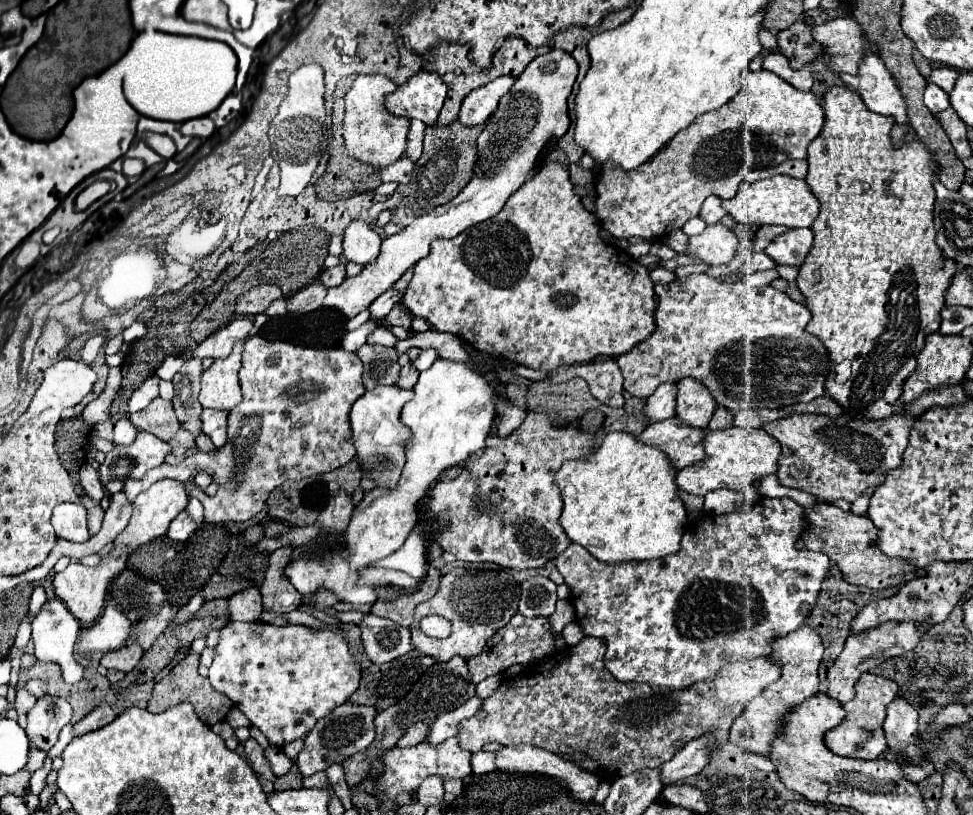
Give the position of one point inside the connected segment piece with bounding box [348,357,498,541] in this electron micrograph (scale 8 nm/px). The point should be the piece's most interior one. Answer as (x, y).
(452, 411)

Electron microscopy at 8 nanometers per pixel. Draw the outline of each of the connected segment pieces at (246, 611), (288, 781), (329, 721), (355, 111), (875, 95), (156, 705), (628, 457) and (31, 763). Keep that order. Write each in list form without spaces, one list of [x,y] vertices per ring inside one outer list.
[[[256,587],[230,597],[230,615],[234,621],[258,621],[262,615],[262,595]]]
[[[292,767],[286,775],[278,777],[274,781],[274,791],[282,791],[282,789],[300,789],[302,787],[302,777],[296,773],[296,767]]]
[[[344,703],[336,707],[330,715],[316,721],[314,729],[304,737],[304,749],[296,757],[298,773],[302,777],[310,777],[316,771],[326,771],[334,763],[342,763],[346,757],[364,751],[374,739],[374,707],[360,707],[352,703]]]
[[[358,75],[344,97],[346,115],[344,115],[344,139],[348,155],[354,159],[374,165],[378,169],[396,163],[406,151],[408,145],[408,127],[410,119],[396,117],[386,111],[386,95],[394,93],[396,85],[384,75]]]
[[[868,53],[864,57],[864,61],[860,63],[860,73],[856,77],[858,81],[852,83],[850,87],[860,93],[866,107],[874,113],[892,115],[896,119],[896,125],[892,129],[892,141],[894,147],[900,147],[906,141],[904,133],[908,129],[908,115],[904,97],[896,81],[884,67],[882,59],[874,53]]]
[[[190,651],[162,681],[158,681],[154,687],[152,699],[148,701],[148,711],[150,713],[162,713],[162,711],[166,711],[178,703],[192,703],[196,709],[196,715],[206,725],[214,725],[214,723],[226,719],[226,713],[232,709],[232,701],[224,693],[216,693],[210,687],[210,681],[198,673],[198,663],[200,663],[200,657],[192,655],[192,651]]]
[[[612,431],[586,459],[566,461],[556,473],[564,509],[560,525],[570,541],[606,563],[646,561],[680,549],[686,507],[678,497],[676,469],[658,447],[638,441],[626,431]]]
[[[30,747],[30,757],[28,757],[26,771],[28,771],[28,773],[34,773],[34,771],[38,771],[38,769],[44,765],[44,759],[46,759],[46,753],[44,753],[44,751],[38,751],[38,749]]]

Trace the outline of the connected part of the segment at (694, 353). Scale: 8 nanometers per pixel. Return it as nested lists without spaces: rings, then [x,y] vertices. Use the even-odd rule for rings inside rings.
[[[706,273],[688,275],[668,285],[656,285],[654,291],[658,295],[658,305],[654,333],[646,341],[632,347],[630,353],[624,353],[616,359],[624,375],[624,389],[634,397],[646,399],[660,383],[676,383],[684,377],[694,377],[704,383],[716,403],[726,407],[730,413],[756,407],[786,407],[824,395],[828,379],[828,351],[814,335],[806,331],[806,325],[812,319],[808,307],[788,299],[788,295],[770,287],[772,283],[748,287],[742,281],[744,277],[746,275],[739,280],[747,289],[740,287],[740,281],[726,283],[708,277]]]

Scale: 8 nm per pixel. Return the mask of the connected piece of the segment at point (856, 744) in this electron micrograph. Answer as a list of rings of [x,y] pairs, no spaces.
[[[862,673],[858,683],[856,683],[854,699],[844,703],[844,709],[848,713],[844,723],[840,723],[836,729],[828,731],[824,737],[826,747],[830,751],[834,751],[836,755],[842,755],[842,757],[854,757],[854,759],[876,759],[876,757],[880,757],[888,749],[886,739],[884,739],[884,731],[882,731],[886,707],[896,697],[898,697],[898,685],[894,681],[880,677],[880,675],[872,675],[872,673]]]

